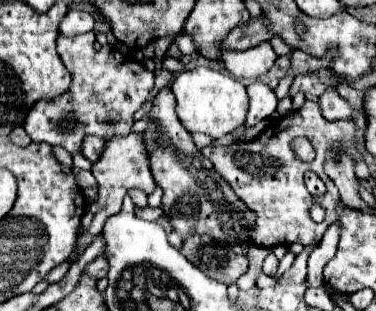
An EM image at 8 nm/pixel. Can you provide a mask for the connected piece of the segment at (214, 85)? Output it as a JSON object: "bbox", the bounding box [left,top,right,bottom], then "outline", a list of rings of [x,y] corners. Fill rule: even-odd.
{"bbox":[170,66,248,138],"outline":[[[198,66],[194,70],[176,74],[170,88],[176,96],[178,118],[190,134],[202,132],[212,138],[222,138],[224,134],[232,132],[240,124],[244,124],[244,120],[246,120],[246,106],[248,106],[246,86],[240,80],[236,80],[224,72],[216,72],[206,66]]]}

